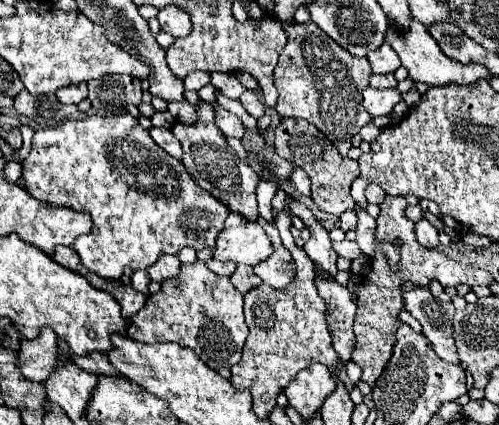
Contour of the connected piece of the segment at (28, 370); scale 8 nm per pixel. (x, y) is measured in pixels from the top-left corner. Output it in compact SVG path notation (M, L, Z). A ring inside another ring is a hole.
M48 326L40 328L40 334L32 340L22 338L16 354L18 354L18 370L28 380L34 382L44 382L54 370L58 356L66 356L56 344L56 332Z

